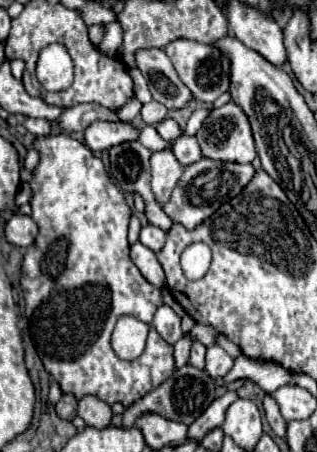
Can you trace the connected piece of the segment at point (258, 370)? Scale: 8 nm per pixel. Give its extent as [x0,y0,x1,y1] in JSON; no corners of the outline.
[225,355,291,393]

